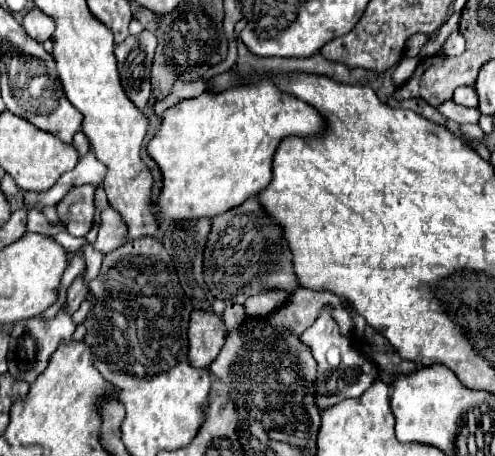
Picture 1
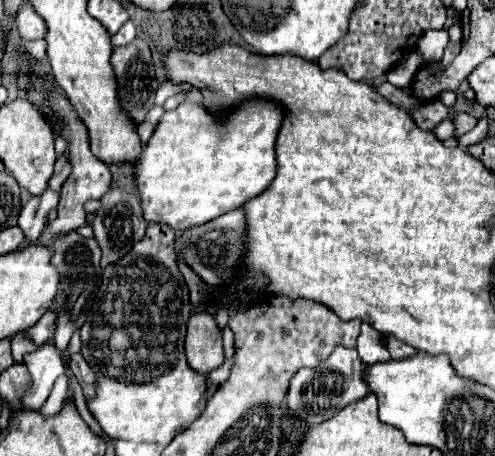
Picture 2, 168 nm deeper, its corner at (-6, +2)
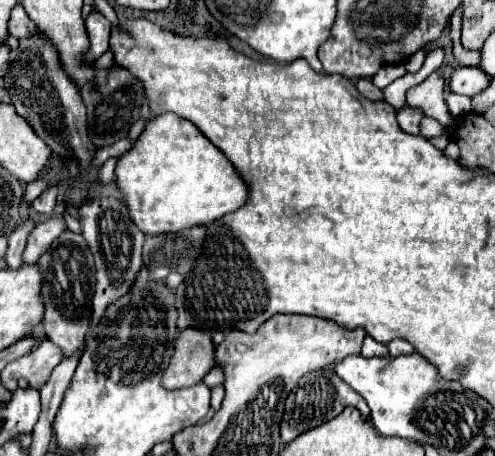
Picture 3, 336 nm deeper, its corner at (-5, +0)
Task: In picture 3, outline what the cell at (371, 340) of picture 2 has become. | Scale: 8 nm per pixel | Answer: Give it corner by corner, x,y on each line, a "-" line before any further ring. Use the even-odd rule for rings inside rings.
367,336
365,342
363,342
361,354
363,354
363,356
385,356
385,354
389,354
389,350
387,350
385,344
381,344
381,342
373,340
371,336

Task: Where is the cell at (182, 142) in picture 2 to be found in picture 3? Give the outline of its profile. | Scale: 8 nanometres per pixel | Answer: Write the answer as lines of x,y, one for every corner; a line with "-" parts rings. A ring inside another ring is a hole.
171,112
155,116
147,122
147,130
141,132
133,148
117,158
115,178
135,226
147,236
179,232
191,226
207,226
227,212
241,208
247,202
249,192
229,158
217,146
213,146
189,120

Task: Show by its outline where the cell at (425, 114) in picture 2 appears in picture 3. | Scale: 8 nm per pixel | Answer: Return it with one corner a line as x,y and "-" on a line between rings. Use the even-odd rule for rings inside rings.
403,106
401,110
397,110
397,124
403,132
407,134
419,134
419,122
421,122
423,114
415,108
409,108
409,106

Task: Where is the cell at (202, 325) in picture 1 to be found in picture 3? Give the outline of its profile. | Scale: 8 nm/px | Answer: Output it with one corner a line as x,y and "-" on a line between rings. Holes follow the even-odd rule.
185,328
175,340
175,352
163,372
163,388
175,390
195,386
213,368
215,346
207,330

